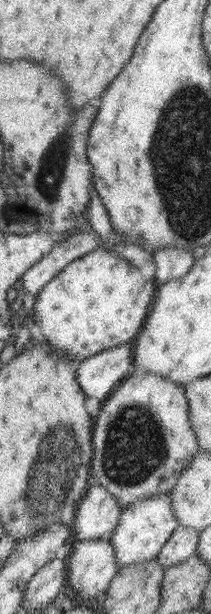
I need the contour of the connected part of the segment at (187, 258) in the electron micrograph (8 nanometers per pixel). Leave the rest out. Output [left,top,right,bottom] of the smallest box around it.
[151,247,195,285]

